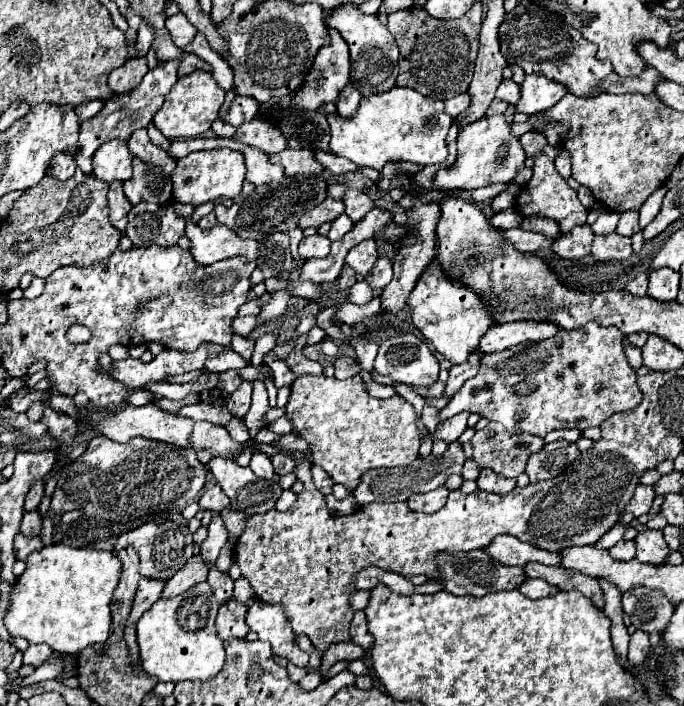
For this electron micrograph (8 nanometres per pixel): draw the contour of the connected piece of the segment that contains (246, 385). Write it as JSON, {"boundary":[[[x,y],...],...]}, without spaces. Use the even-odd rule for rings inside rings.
{"boundary":[[[243,381],[236,392],[232,392],[230,396],[230,402],[228,402],[228,410],[234,414],[234,416],[244,416],[250,408],[250,398],[252,398],[252,382]]]}

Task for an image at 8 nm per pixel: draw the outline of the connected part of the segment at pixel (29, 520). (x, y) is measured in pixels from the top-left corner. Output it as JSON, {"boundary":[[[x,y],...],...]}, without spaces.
{"boundary":[[[34,510],[34,512],[26,512],[24,518],[22,518],[22,524],[20,524],[20,534],[24,536],[38,536],[42,528],[42,518],[40,514]]]}

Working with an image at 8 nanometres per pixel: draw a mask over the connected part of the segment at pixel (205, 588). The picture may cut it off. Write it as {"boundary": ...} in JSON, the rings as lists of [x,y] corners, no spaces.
{"boundary":[[[206,582],[192,586],[184,594],[168,600],[158,600],[138,620],[140,662],[148,676],[158,682],[204,682],[216,676],[224,664],[224,644],[216,634],[214,620],[218,602]]]}

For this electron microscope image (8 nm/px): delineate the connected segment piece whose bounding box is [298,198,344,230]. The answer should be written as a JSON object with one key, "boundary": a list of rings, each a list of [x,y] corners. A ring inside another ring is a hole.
{"boundary":[[[326,198],[322,204],[314,206],[310,212],[306,212],[306,214],[300,218],[298,226],[300,226],[302,230],[308,228],[308,226],[318,228],[318,226],[322,226],[324,222],[334,222],[342,212],[344,212],[344,202],[342,202],[342,200]]]}

